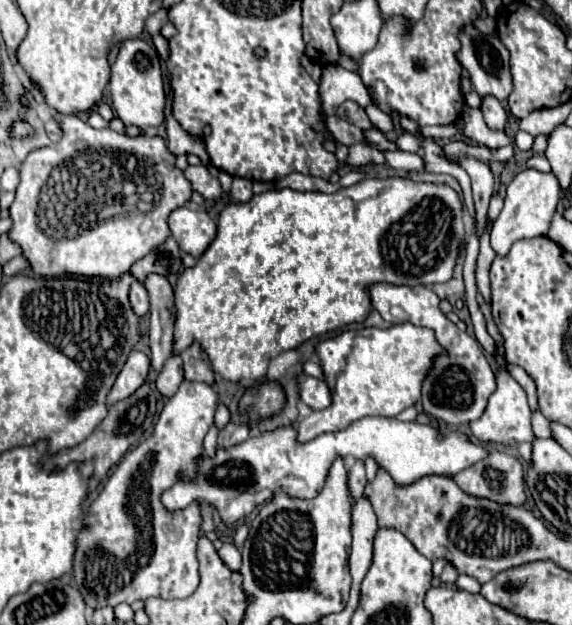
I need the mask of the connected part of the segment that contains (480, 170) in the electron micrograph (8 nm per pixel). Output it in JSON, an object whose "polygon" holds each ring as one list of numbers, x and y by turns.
{"polygon":[[464,159,460,165,466,169,466,173,472,179,472,193,474,193,474,207,476,207,476,235,480,237,486,225,486,211,488,201,494,191,494,177,486,163,476,159]]}

